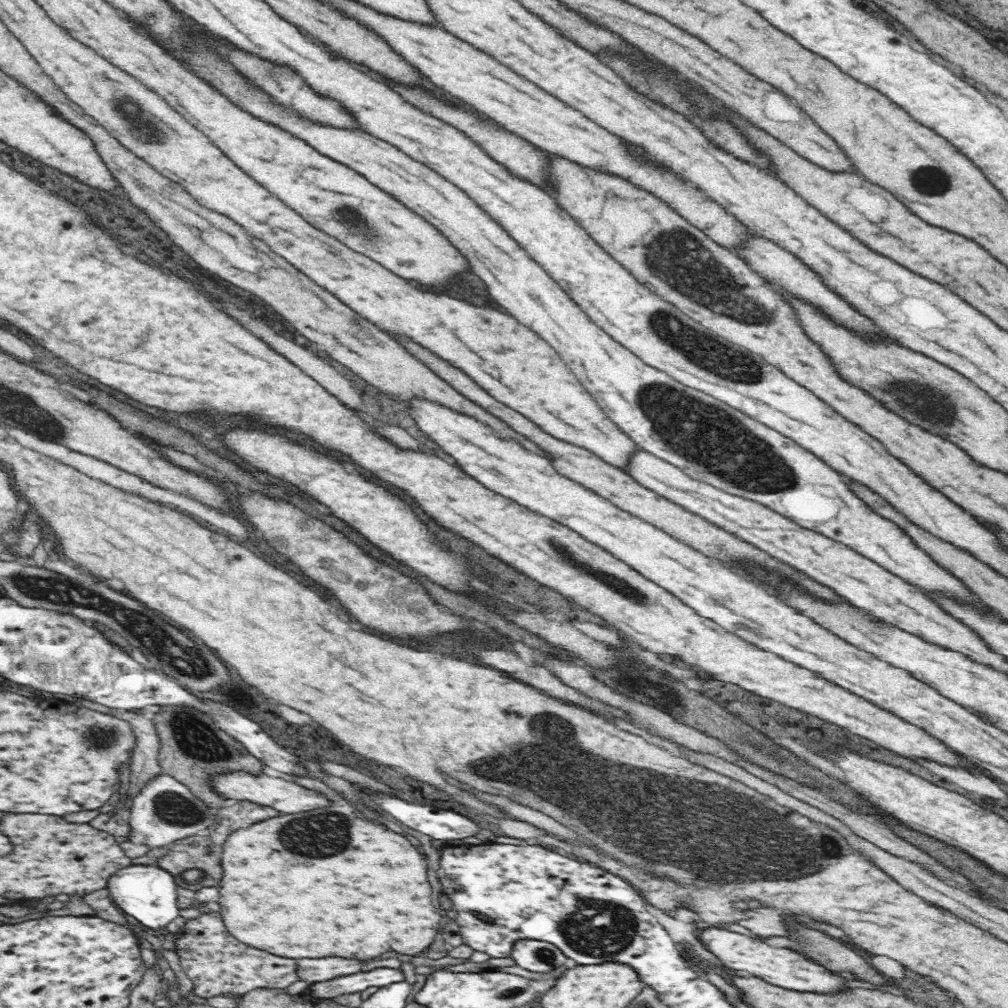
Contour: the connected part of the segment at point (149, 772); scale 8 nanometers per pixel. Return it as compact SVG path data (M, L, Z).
M126 711L124 714L116 714L118 718L129 721L133 732L136 733L136 746L133 748L133 763L130 764L130 788L128 796L134 798L141 791L141 788L156 775L160 775L158 752L158 733L153 720L133 711Z

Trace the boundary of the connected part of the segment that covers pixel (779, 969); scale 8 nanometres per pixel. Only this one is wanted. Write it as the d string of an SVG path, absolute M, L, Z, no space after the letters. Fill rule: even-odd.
M708 927L702 930L700 940L708 946L712 954L716 954L722 960L724 966L740 972L742 970L750 972L750 976L770 982L774 986L798 992L834 992L834 988L842 988L842 984L848 984L848 980L842 980L842 976L830 976L830 972L822 972L818 964L810 964L810 960L794 956L794 952L790 952L788 948L768 946L766 940L730 932L720 927Z

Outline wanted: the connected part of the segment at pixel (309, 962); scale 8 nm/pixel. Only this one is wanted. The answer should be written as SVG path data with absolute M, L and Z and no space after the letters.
M302 958L296 960L296 973L300 980L306 982L324 982L338 978L338 976L348 976L348 974L358 974L362 972L362 960L356 958Z

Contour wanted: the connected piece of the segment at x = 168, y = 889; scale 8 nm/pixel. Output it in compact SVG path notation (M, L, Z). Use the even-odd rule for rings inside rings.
M135 864L117 870L107 882L107 890L112 894L112 900L116 907L132 918L136 918L140 924L156 930L164 928L168 922L172 922L179 916L178 892L179 886L175 884L175 877L158 865Z

